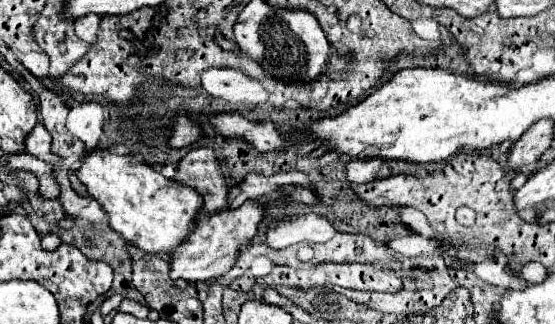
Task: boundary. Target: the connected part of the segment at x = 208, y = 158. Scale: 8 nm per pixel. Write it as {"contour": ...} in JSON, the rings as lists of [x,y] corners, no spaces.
{"contour":[[[197,148],[187,152],[177,164],[175,180],[195,188],[203,200],[203,214],[219,212],[227,200],[227,182],[211,148]]]}

